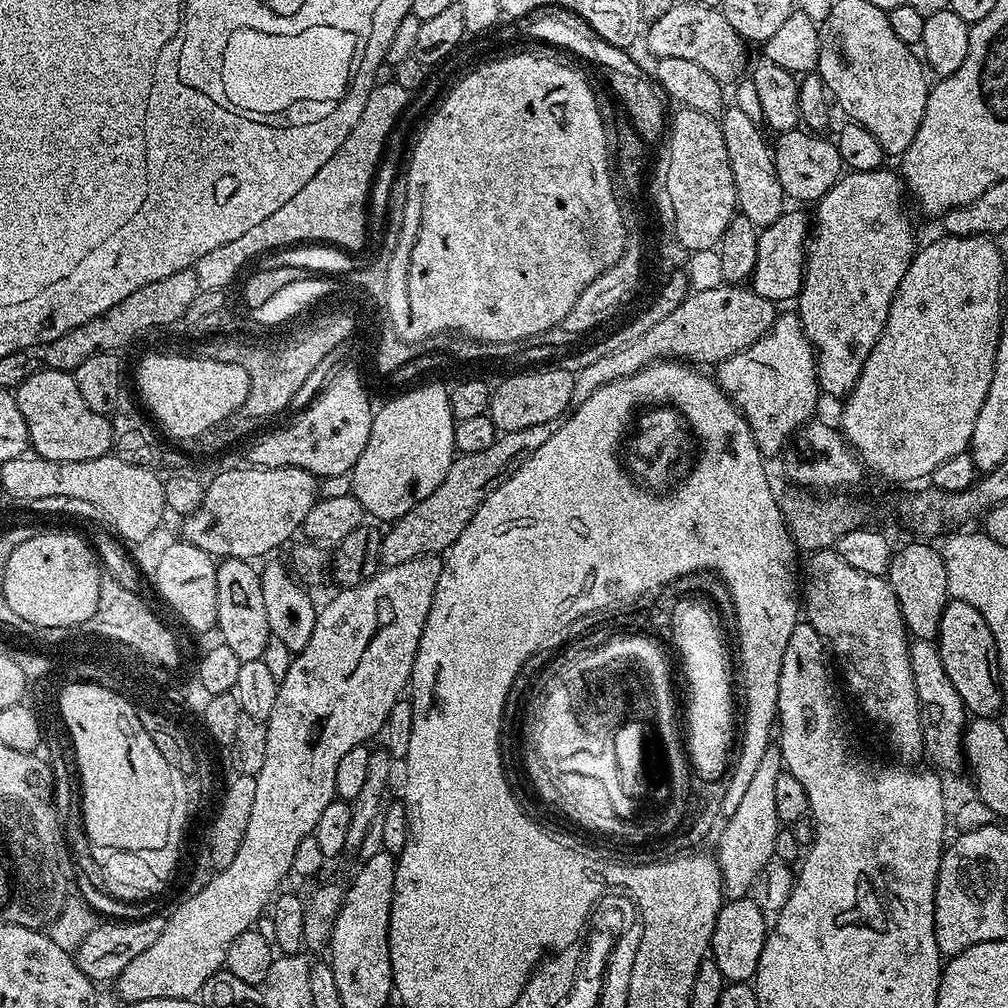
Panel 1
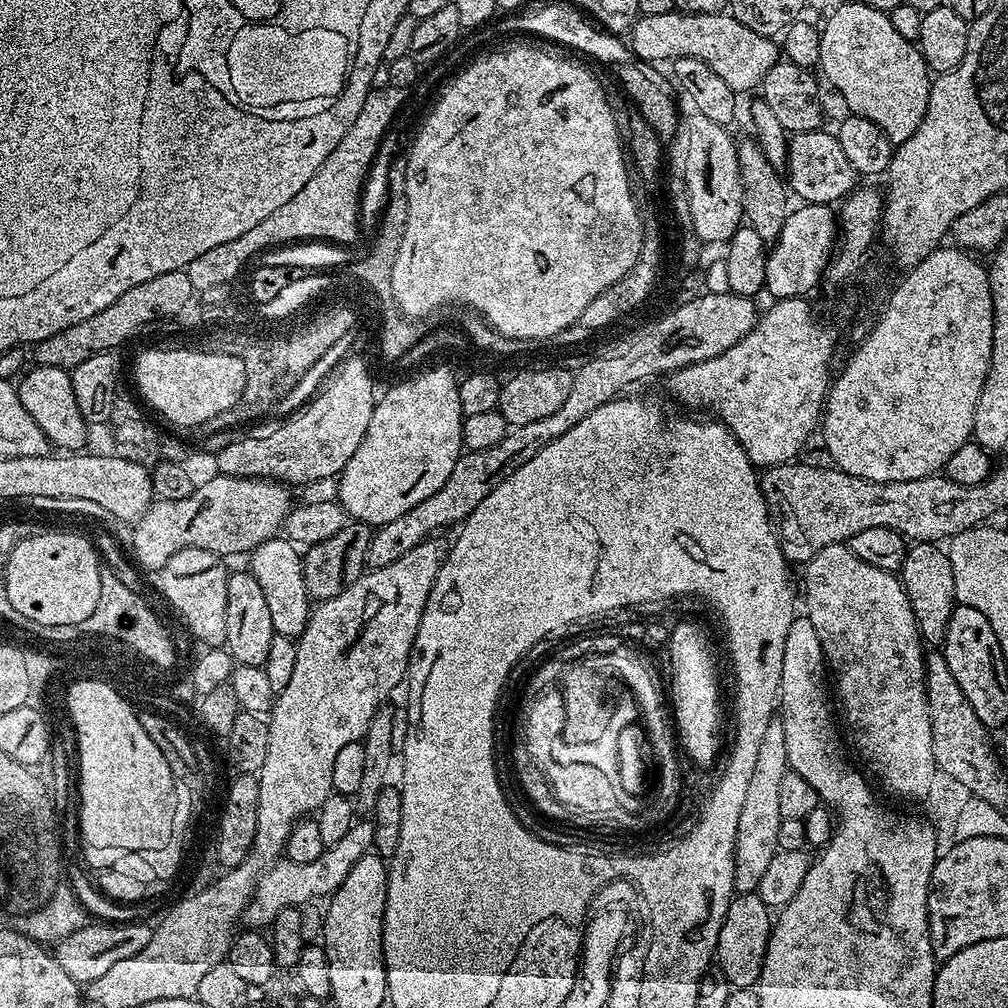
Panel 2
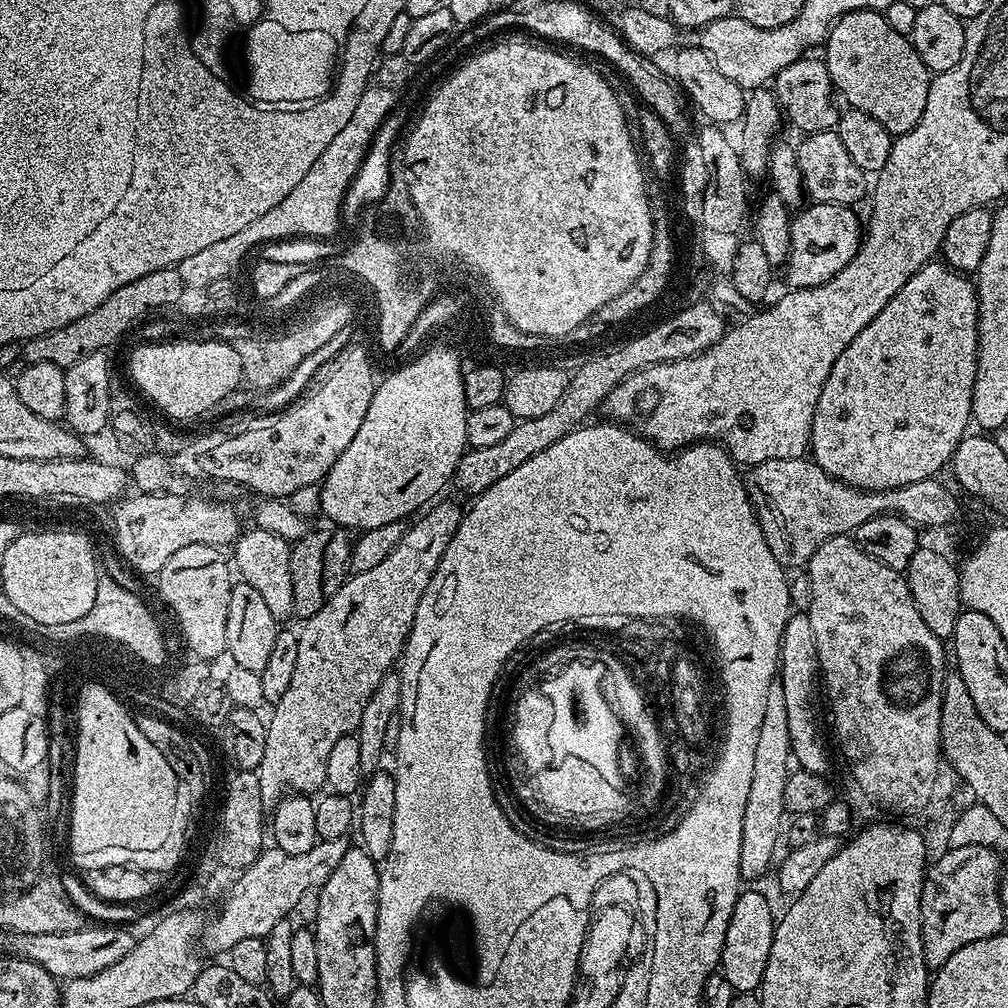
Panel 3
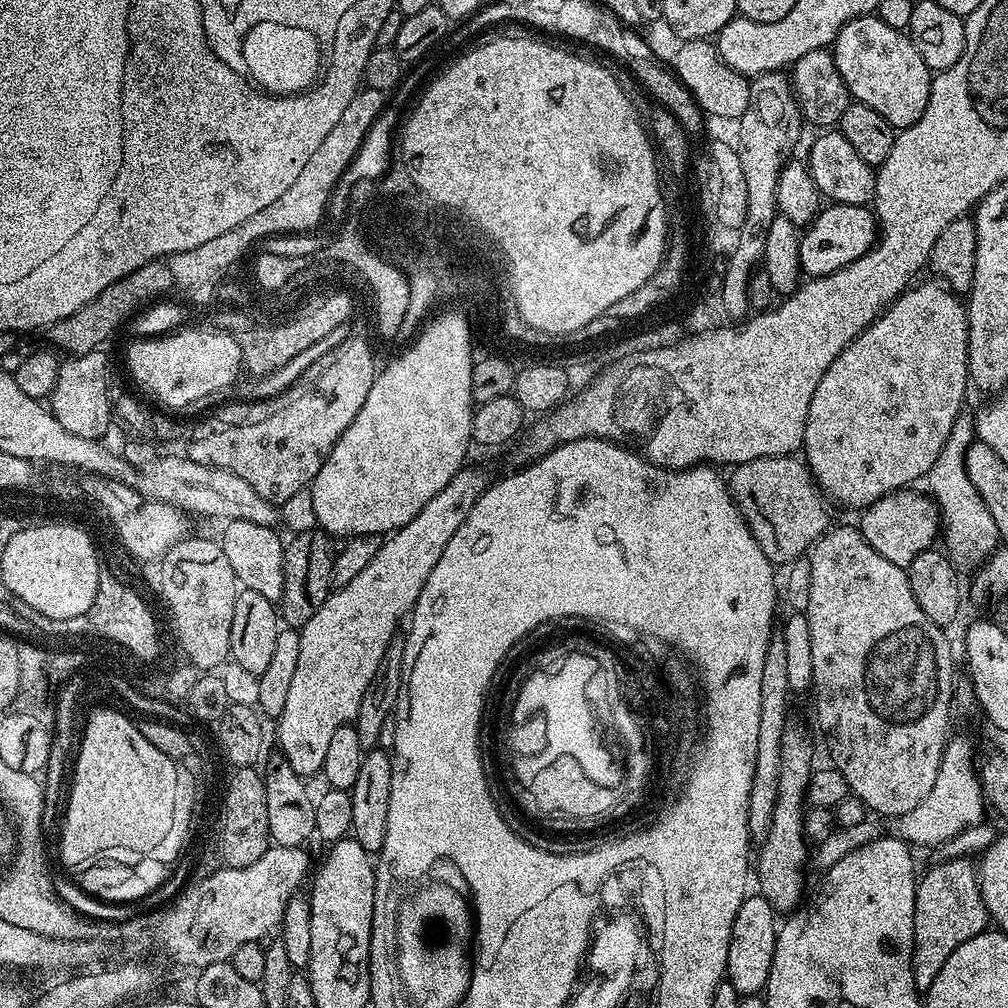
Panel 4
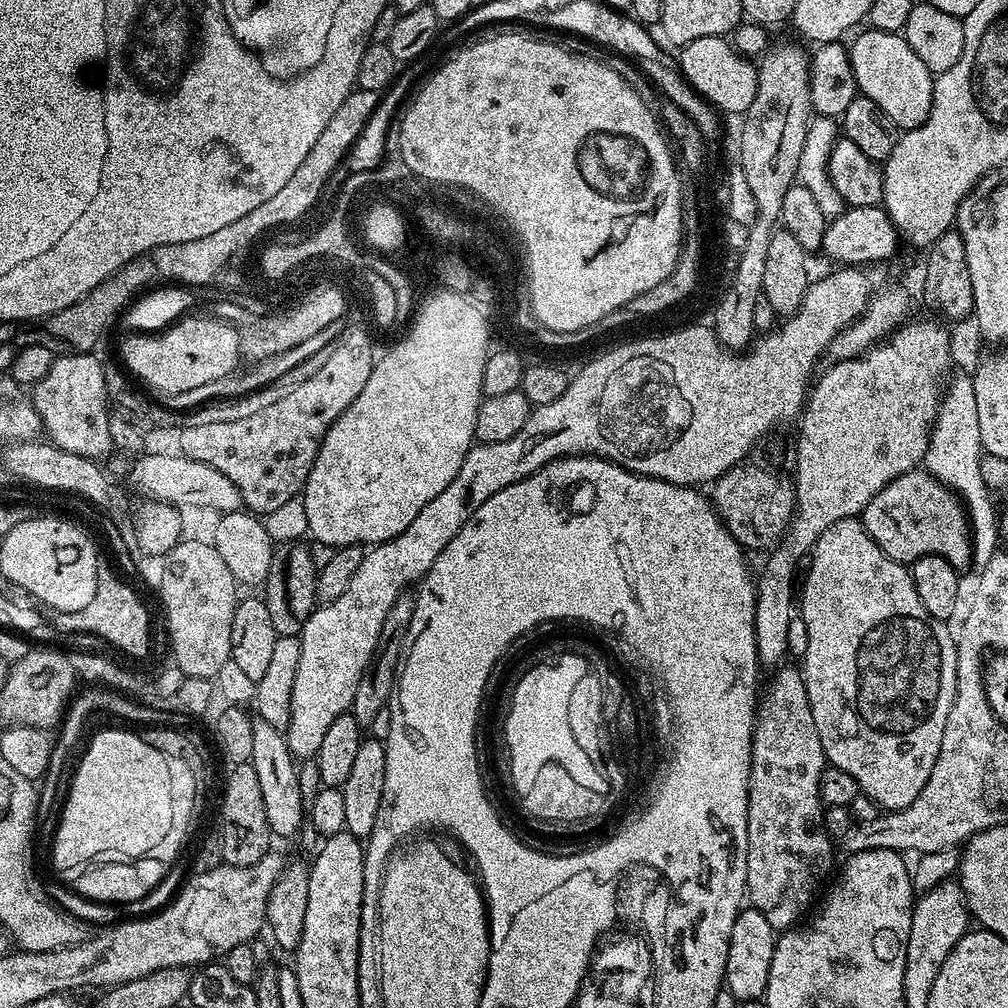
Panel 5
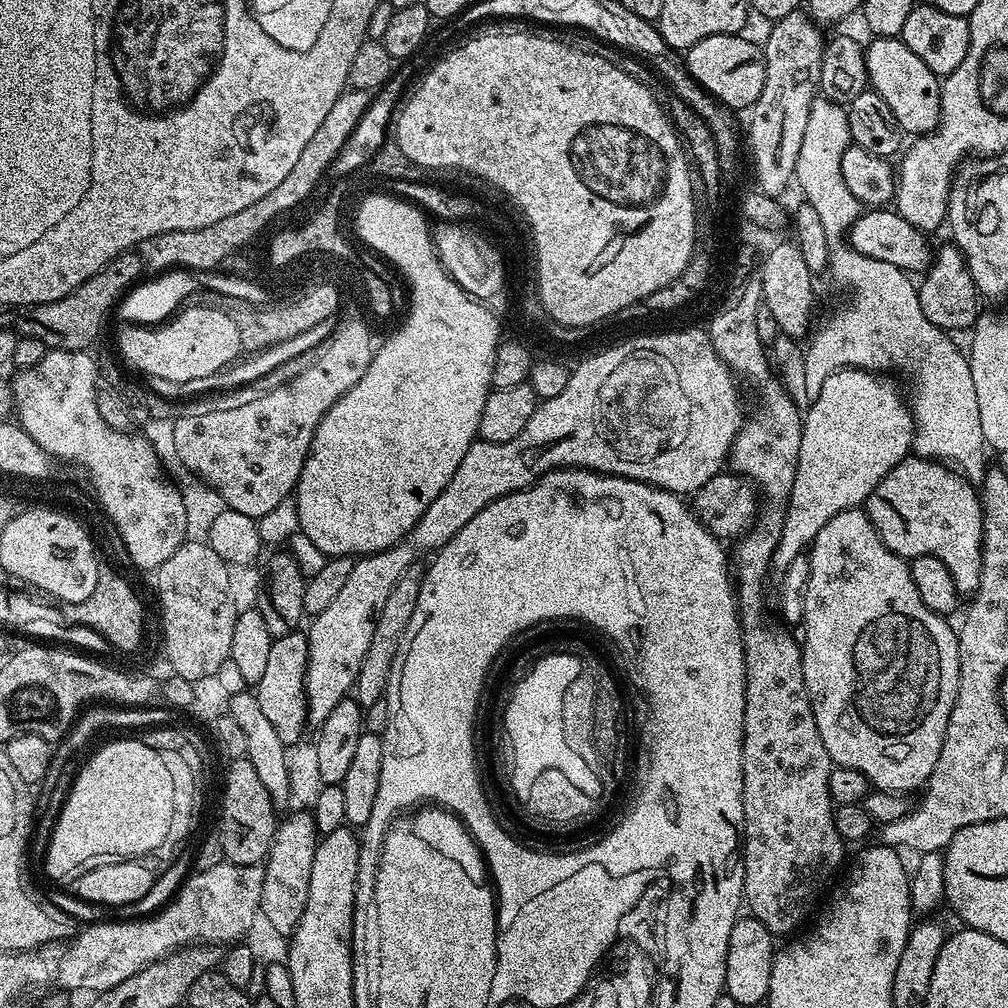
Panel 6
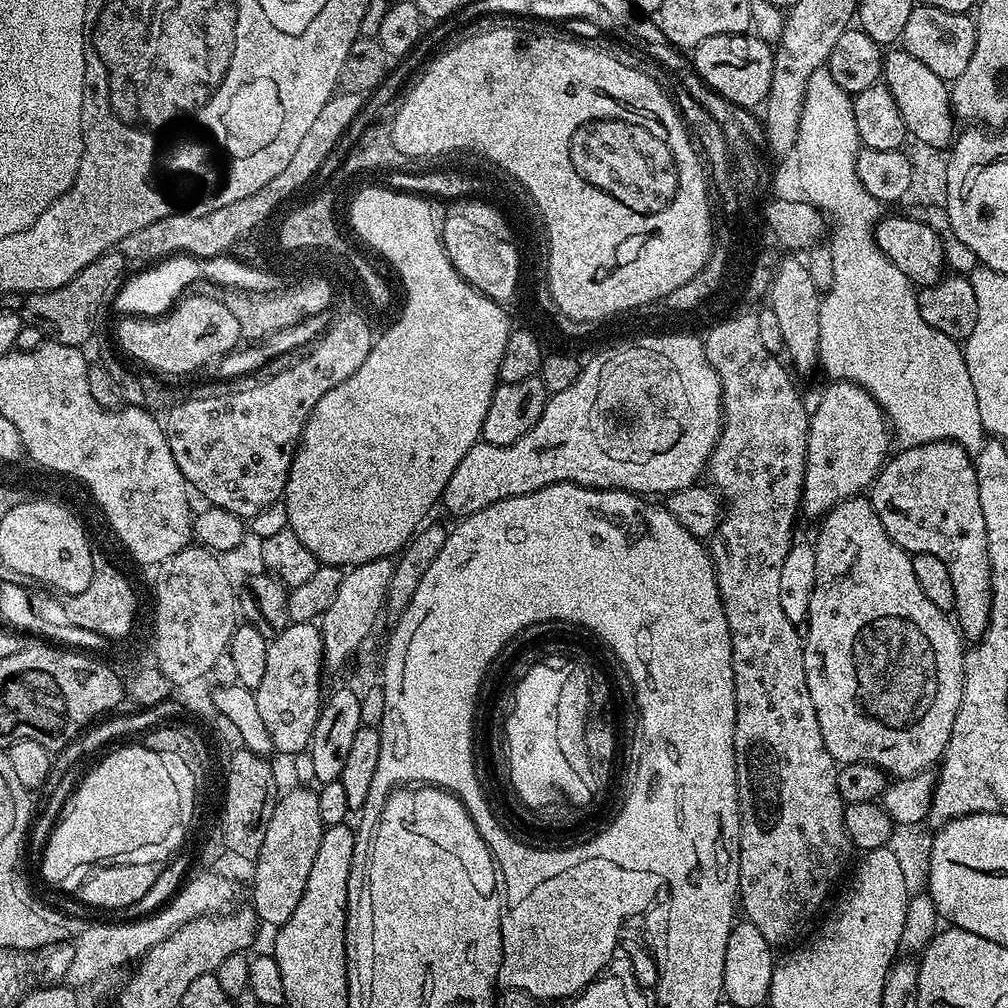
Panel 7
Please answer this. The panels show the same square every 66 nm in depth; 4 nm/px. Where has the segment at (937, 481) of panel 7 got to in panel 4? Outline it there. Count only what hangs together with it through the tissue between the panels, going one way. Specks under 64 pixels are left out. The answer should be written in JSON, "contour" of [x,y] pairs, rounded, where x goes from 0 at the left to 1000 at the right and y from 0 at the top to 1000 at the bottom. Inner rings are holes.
{"contour":[[[909,486],[879,490],[852,509],[851,523],[859,538],[863,538],[863,542],[867,542],[867,546],[871,546],[875,554],[887,558],[887,562],[892,563],[901,561],[912,548],[926,543],[935,528],[935,513],[929,497],[916,487],[905,487]]]}

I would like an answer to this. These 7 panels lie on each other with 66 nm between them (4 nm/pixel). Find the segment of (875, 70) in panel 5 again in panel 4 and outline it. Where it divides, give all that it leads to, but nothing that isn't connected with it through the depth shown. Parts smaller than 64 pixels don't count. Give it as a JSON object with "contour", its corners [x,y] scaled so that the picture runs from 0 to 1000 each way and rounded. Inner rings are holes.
{"contour":[[[869,14],[852,16],[835,26],[823,51],[848,102],[871,109],[889,129],[902,127],[915,117],[915,109],[919,109],[923,97],[926,72],[915,62],[915,54],[911,54],[905,39],[894,29],[879,26]]]}

